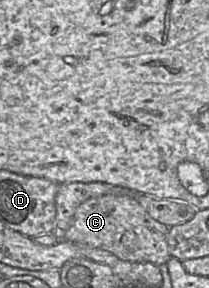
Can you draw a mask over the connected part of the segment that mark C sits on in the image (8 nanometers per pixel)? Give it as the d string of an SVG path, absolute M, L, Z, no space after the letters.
M106 194L87 199L77 208L71 225L63 233L64 240L74 244L107 250L123 261L152 263L157 266L166 264L171 258L167 237L170 227L152 218L139 204L136 195Z

